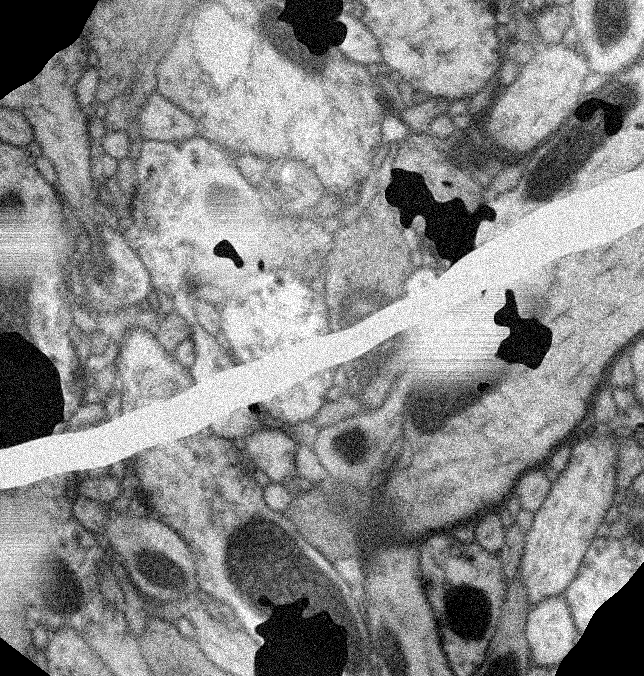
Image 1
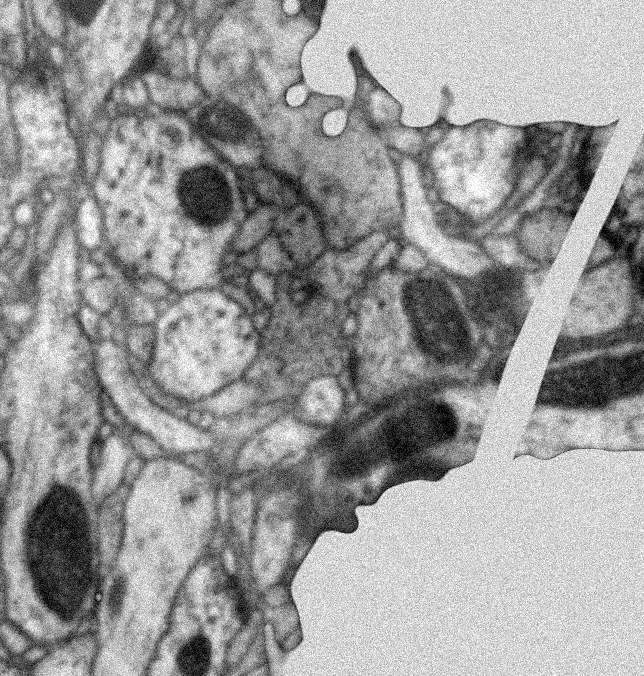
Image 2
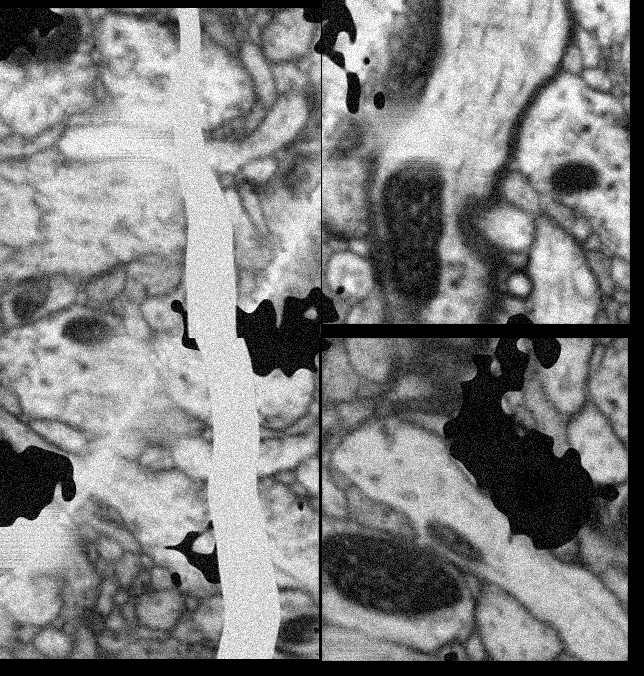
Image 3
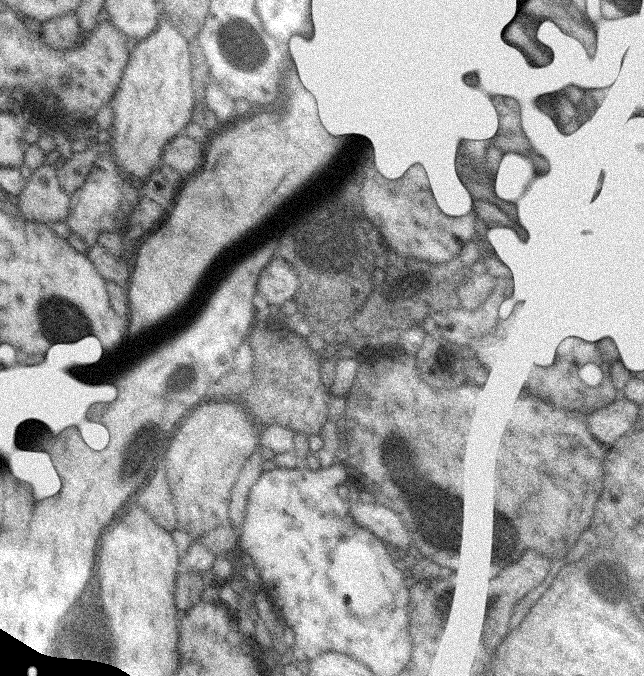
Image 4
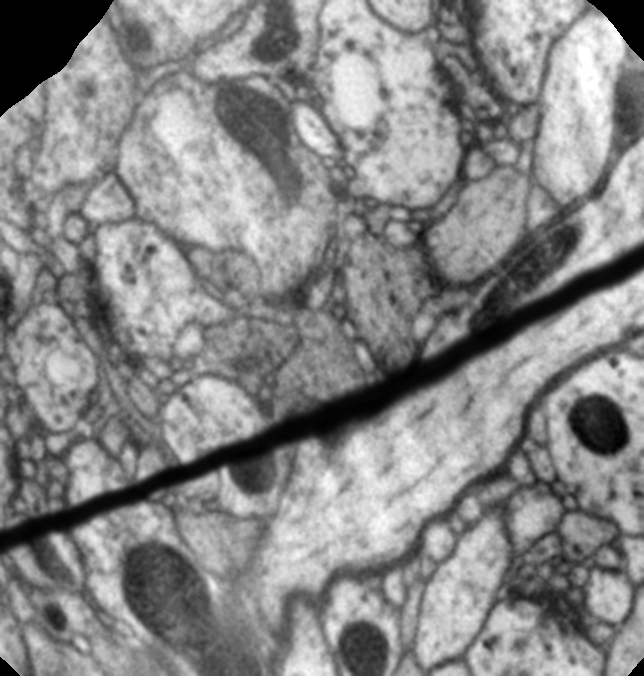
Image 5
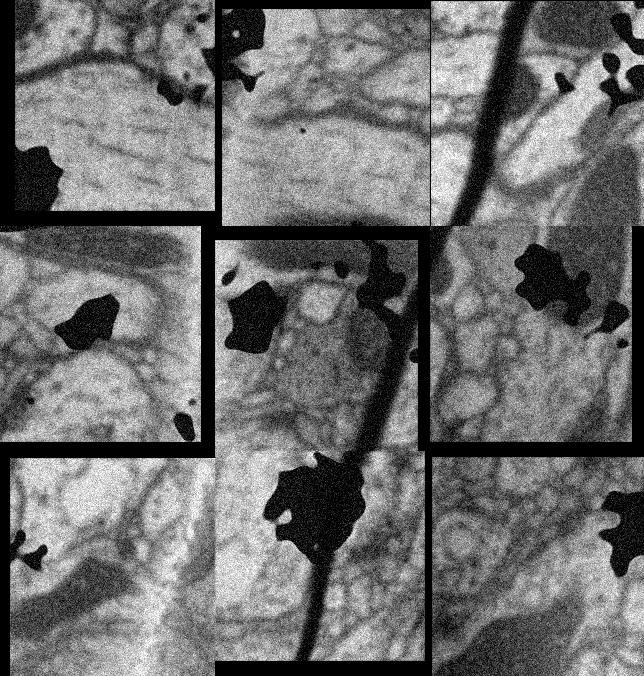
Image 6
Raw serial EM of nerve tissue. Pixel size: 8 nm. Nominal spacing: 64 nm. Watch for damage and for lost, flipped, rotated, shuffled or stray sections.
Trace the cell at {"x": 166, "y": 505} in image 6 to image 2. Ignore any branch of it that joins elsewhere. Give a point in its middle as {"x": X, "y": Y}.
{"x": 389, "y": 114}

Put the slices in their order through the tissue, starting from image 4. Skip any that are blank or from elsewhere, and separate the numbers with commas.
4, 5, 6, 1, 3, 2

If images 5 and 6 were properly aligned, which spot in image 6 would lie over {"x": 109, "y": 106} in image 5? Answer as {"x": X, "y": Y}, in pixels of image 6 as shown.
{"x": 255, "y": 640}

